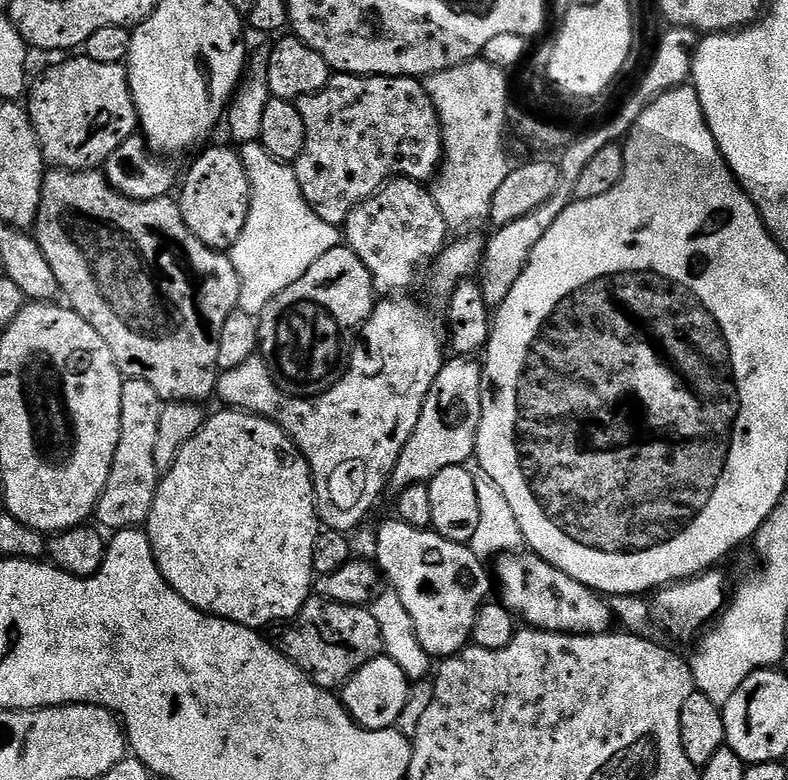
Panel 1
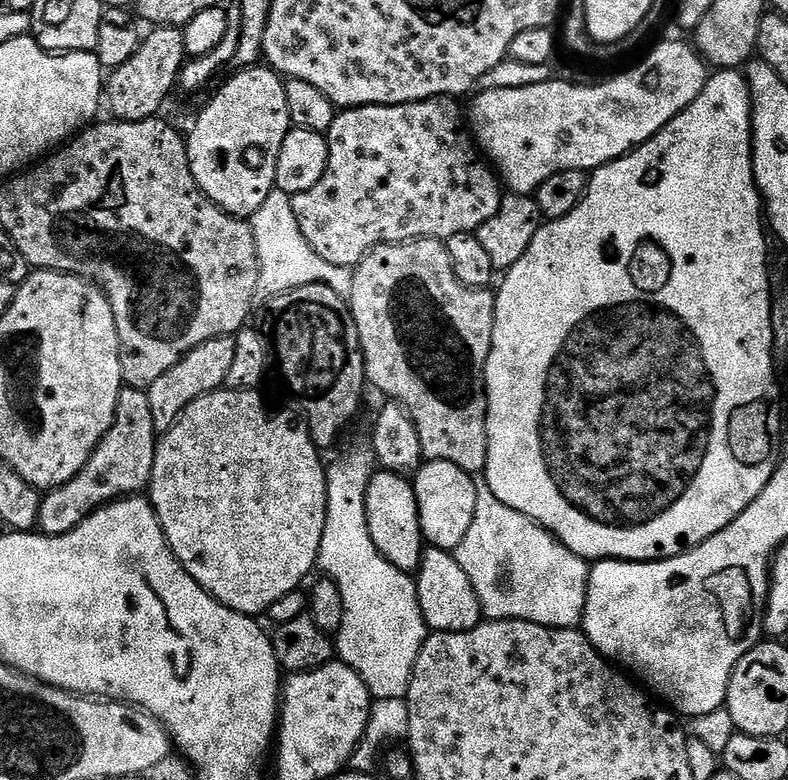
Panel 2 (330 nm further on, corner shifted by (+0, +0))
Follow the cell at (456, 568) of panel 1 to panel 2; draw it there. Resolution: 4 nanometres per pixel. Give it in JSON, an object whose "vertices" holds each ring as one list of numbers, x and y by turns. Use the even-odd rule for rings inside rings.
{"vertices":[[377,470,370,478,370,486,366,490,366,522,370,526,370,538,374,538,374,546,387,558,398,570,412,574,419,569,420,559,426,551,426,541,420,529,418,518,418,502,413,481,407,476,399,476,393,472]]}

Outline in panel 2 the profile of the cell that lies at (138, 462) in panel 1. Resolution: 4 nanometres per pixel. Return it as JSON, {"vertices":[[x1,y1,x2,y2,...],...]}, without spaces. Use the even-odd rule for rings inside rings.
{"vertices":[[121,388,118,394,118,406,114,410,114,422,110,430,100,439,100,444,92,452,92,456,82,466,82,470,68,484,61,488,51,489,40,501,40,513,38,514,38,528,43,535,61,536,74,526,79,524,99,508,112,503,113,500,123,500,125,496,134,496,143,493,152,483,152,471,156,461,156,445,158,433,154,426,154,420,150,418,150,402,147,391,139,388]]}

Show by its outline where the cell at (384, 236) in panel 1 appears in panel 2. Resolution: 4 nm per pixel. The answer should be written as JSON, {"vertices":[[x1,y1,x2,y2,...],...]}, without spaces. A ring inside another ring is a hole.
{"vertices":[[408,240,405,244,383,244,370,250,360,259,359,264,351,269,352,294,350,311,352,321,356,324,360,348,364,352,364,374,369,385,372,384,388,396,389,401,395,402,408,412,418,430,418,438,422,438,422,454,425,460,445,460,454,462,462,470,473,474,483,473,488,465,488,402,484,394,484,367,492,349,492,331,494,330,494,314,496,313,496,297,491,291,477,290,462,286,452,269,450,254,447,247,439,240]]}

